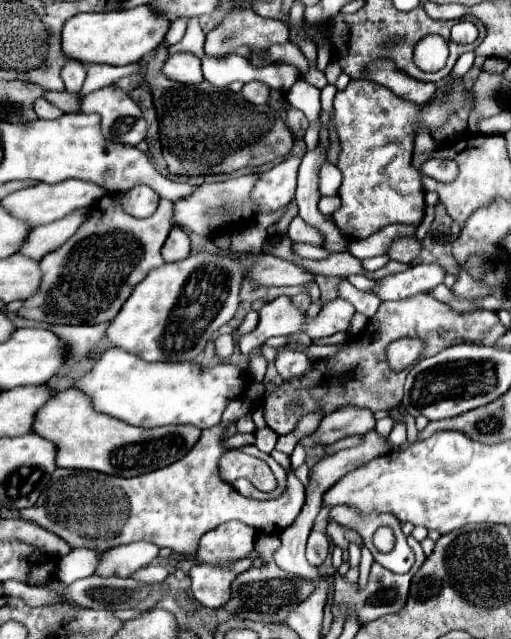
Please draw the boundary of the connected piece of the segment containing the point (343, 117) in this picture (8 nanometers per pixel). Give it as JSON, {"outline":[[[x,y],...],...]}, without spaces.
{"outline":[[[451,77],[445,79],[445,87],[437,87],[435,97],[427,105],[405,101],[391,89],[365,79],[351,79],[343,91],[337,91],[335,129],[341,141],[339,169],[343,183],[339,189],[341,207],[333,213],[333,219],[349,239],[365,239],[391,223],[419,225],[423,221],[425,191],[421,187],[421,173],[435,181],[449,183],[457,177],[457,163],[429,159],[421,171],[415,171],[411,165],[415,125],[443,125],[463,107],[463,81]]]}

